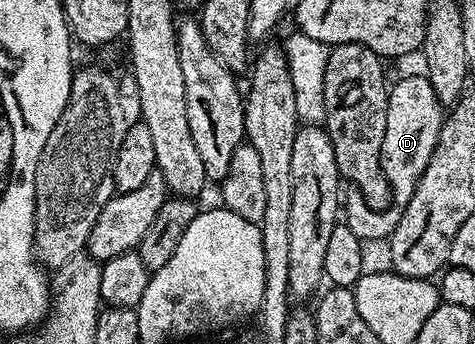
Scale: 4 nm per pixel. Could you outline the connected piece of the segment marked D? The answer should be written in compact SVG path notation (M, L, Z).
M425 74L406 75L398 84L389 88L388 121L384 129L384 145L382 146L382 172L390 186L392 203L388 209L373 211L366 203L366 198L357 189L350 189L344 195L344 222L363 241L369 239L389 240L390 234L400 225L400 217L412 201L412 193L436 149L436 141L440 137L440 129L444 118L442 102L436 97L436 89L432 89L430 80Z

